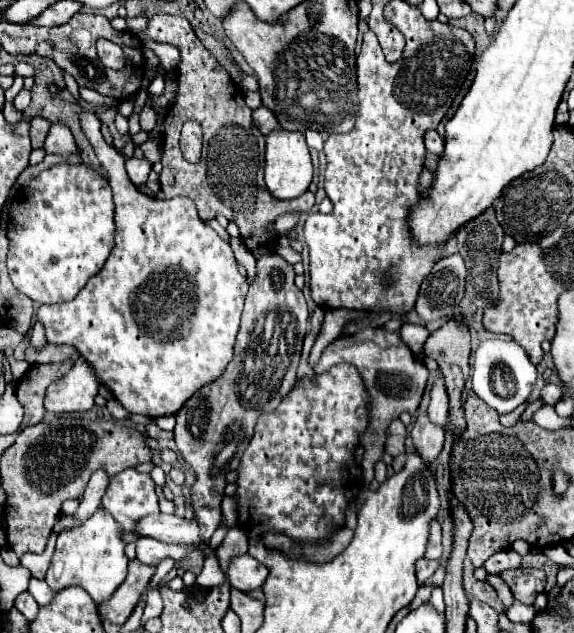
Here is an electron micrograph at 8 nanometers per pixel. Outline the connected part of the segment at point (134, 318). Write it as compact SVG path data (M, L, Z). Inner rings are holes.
M83 109L79 113L79 123L81 123L81 129L85 133L85 137L89 139L97 159L101 161L103 169L107 171L107 177L109 177L109 185L113 189L113 203L115 203L115 247L113 247L113 253L109 255L109 259L105 261L103 269L93 275L89 279L89 283L77 293L77 297L73 301L65 301L61 305L41 305L39 311L37 311L37 319L45 325L45 333L47 333L47 341L49 343L67 343L67 345L75 345L79 349L79 353L93 365L93 369L97 371L97 377L99 381L109 387L115 395L115 399L125 407L129 409L131 413L139 413L139 415L147 415L147 417L161 417L161 415L175 415L183 403L199 389L203 387L205 383L217 379L221 375L221 371L227 367L229 359L233 357L233 345L235 345L235 337L239 333L239 321L241 321L241 313L243 313L243 299L247 295L247 279L239 273L237 269L237 261L233 257L233 251L229 247L229 243L225 239L221 239L207 223L203 223L197 215L197 209L195 205L187 199L187 197L175 197L175 199L157 199L157 197L149 197L141 191L137 191L137 187L129 181L127 177L127 171L125 171L125 159L115 151L115 147L111 147L109 143L105 143L99 127L99 119L95 113L91 113L89 109Z

